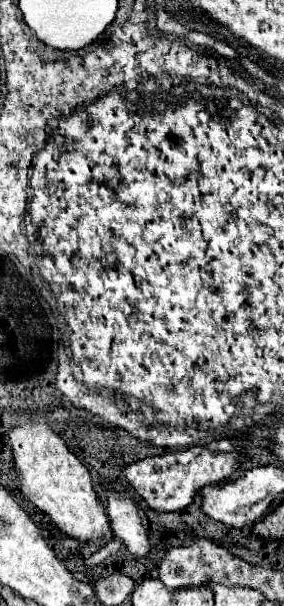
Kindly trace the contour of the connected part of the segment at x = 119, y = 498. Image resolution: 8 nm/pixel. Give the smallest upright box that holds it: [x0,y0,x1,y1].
[106,493,152,561]

